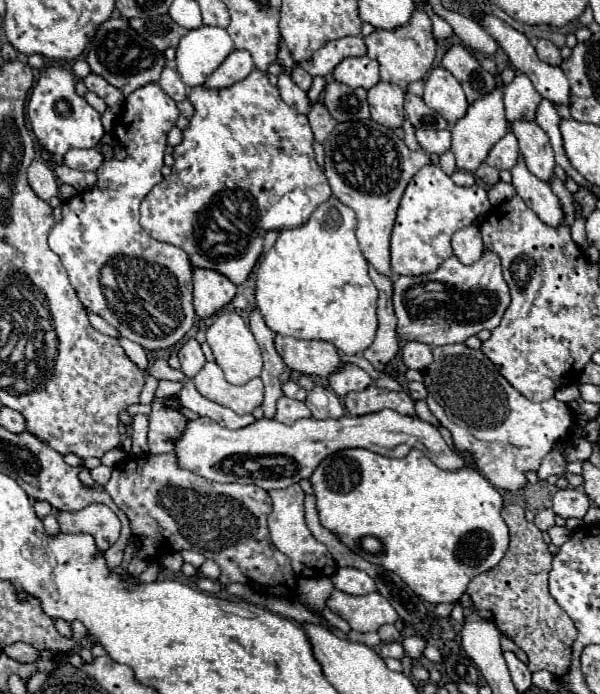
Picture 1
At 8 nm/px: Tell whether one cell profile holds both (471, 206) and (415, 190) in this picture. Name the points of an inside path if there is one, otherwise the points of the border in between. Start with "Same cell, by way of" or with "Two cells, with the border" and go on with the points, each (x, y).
Same cell, by way of (431, 195)

